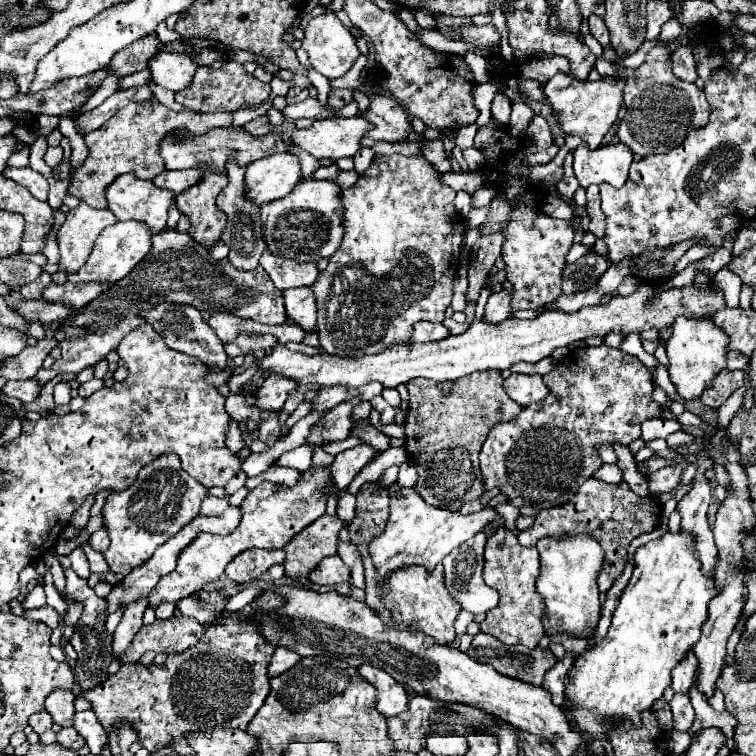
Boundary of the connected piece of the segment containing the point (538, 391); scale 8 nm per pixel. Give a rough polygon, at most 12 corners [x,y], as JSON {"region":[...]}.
{"region":[[512,374],[504,388],[520,406],[540,402],[548,386],[540,374]]}

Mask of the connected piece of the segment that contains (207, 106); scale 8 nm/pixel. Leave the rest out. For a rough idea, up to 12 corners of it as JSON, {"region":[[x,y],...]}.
{"region":[[228,60],[198,66],[176,102],[194,112],[256,108],[270,84]]}

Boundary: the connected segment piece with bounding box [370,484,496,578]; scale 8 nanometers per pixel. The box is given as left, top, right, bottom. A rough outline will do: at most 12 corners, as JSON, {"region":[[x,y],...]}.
{"region":[[390,486],[386,530],[370,542],[378,578],[428,570],[482,532],[496,510],[460,514]]}

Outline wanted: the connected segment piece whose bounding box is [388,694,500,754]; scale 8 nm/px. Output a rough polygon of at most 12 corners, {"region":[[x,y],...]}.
{"region":[[410,698],[388,718],[400,750],[418,754],[426,734],[498,734],[500,718],[482,708]]}

